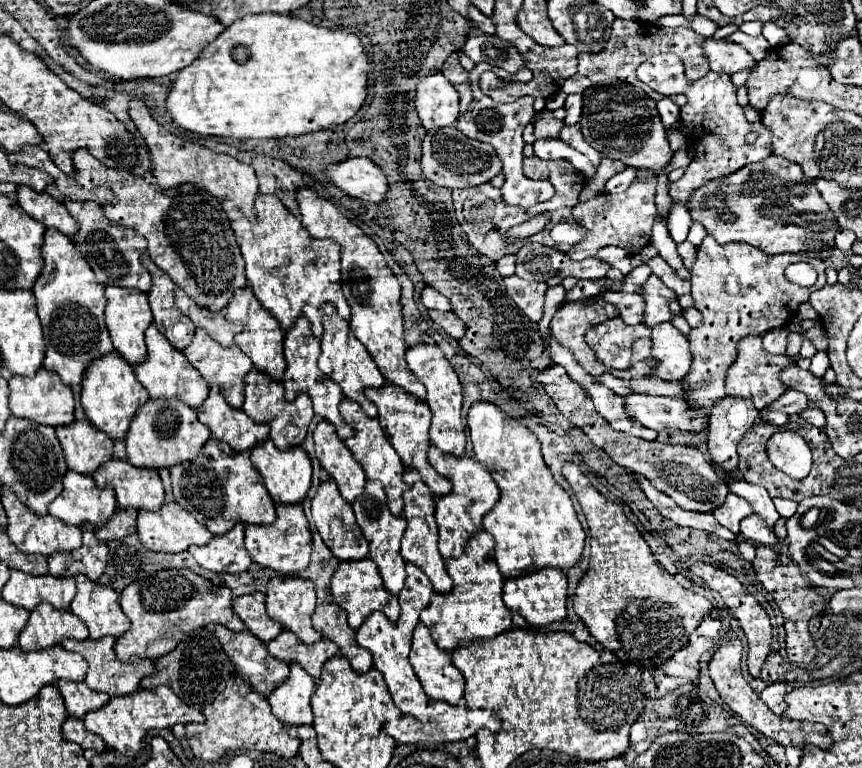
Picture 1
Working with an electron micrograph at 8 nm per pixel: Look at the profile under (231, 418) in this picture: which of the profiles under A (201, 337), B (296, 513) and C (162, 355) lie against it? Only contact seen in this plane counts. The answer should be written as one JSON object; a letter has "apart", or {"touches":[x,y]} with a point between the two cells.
{"A":{"touches":[225,398]},"B":"apart","C":{"touches":[205,398]}}

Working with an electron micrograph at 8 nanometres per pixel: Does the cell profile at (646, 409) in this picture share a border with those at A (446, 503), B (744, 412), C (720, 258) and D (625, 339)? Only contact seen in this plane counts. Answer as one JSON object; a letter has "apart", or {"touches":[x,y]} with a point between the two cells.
{"A":"apart","B":{"touches":[709,420]},"C":{"touches":[688,401]},"D":"apart"}

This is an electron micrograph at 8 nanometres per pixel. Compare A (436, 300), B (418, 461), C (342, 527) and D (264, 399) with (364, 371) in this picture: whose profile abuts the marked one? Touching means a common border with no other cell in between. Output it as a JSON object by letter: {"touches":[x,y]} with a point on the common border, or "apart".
{"A":"apart","B":{"touches":[370,399]},"C":"apart","D":"apart"}

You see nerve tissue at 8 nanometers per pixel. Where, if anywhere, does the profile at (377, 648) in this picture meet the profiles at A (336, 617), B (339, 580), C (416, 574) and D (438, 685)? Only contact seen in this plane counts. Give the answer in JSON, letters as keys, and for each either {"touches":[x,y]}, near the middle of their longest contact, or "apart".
{"A":{"touches":[364,648]},"B":{"touches":[373,612]},"C":{"touches":[393,644]},"D":{"touches":[417,677]}}

